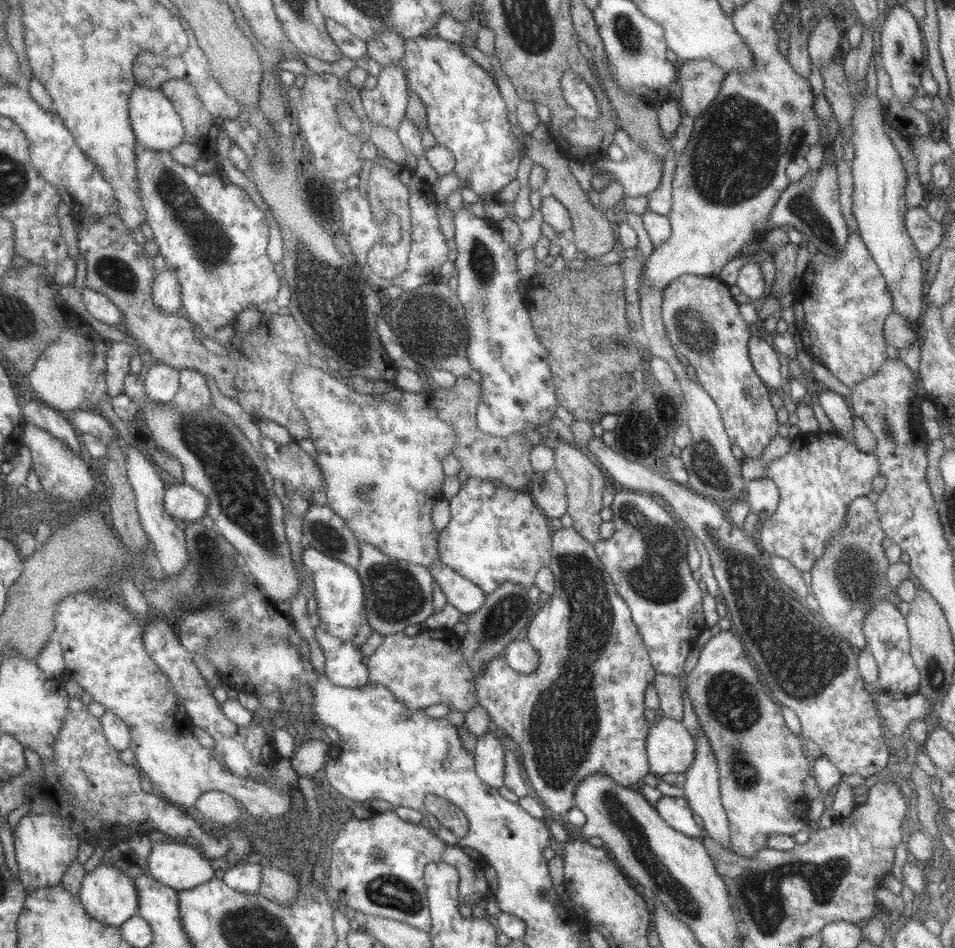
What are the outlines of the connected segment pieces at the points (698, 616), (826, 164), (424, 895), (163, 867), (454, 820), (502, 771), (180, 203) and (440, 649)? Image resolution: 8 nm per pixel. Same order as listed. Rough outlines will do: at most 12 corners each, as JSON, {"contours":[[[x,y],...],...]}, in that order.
{"contours":[[[625,489],[594,552],[654,672],[706,629],[688,531]],[[835,164],[788,182],[767,230],[788,224],[836,260],[848,234]],[[394,811],[337,832],[329,888],[351,912],[435,926],[430,862],[461,912],[492,892],[481,858]],[[156,842],[147,863],[179,891],[221,872],[194,842]],[[426,796],[428,812],[463,838],[470,823],[465,812],[443,796]],[[492,731],[478,738],[478,776],[506,787],[506,750]],[[140,148],[148,224],[214,338],[284,278],[220,169]],[[427,630],[384,637],[370,682],[411,709],[479,705],[461,647]]]}

